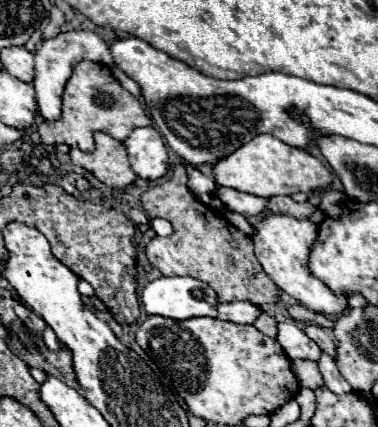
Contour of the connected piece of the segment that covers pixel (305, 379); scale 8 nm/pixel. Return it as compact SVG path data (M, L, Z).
M293 361L293 371L295 371L295 377L299 379L301 387L317 389L319 385L323 385L323 377L321 377L315 361Z

